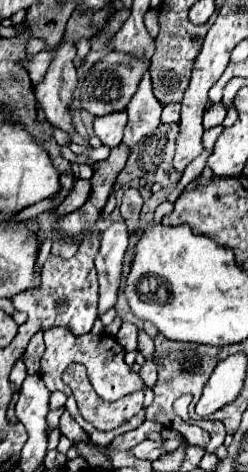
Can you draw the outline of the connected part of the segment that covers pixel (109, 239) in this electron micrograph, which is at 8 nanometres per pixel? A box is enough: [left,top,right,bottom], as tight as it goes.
[95,221,127,315]

